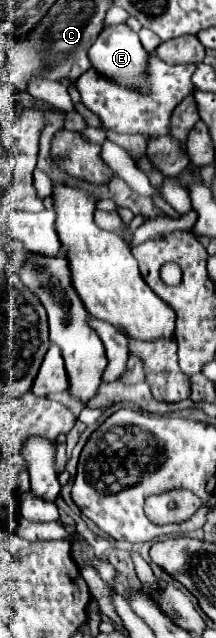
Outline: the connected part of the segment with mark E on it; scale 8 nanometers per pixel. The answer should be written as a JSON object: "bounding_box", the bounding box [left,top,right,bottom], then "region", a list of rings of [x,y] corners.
{"bounding_box":[88,23,150,91],"region":[[[126,23],[118,27],[102,29],[96,43],[90,47],[88,57],[92,61],[92,67],[100,71],[100,75],[106,75],[108,79],[112,79],[114,83],[120,83],[122,87],[130,85],[134,91],[148,91],[148,83],[144,83],[144,75],[148,75],[146,69],[148,69],[150,53],[144,51],[138,35]]]}

